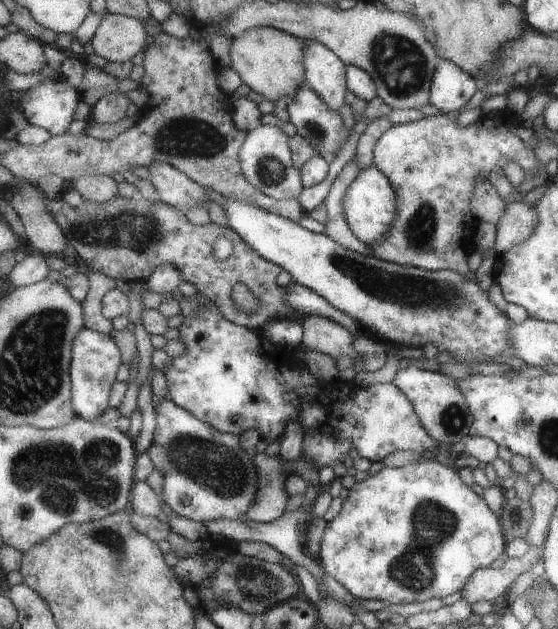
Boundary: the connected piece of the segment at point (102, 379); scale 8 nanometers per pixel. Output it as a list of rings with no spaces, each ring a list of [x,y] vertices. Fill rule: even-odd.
[[[83,328],[74,343],[72,358],[72,403],[79,416],[95,421],[110,406],[113,385],[117,382],[117,372],[123,364],[122,350],[113,336],[91,328]]]

